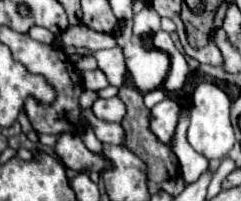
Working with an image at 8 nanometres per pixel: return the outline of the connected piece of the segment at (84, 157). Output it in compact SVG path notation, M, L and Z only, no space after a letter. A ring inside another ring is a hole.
M61 134L57 146L55 146L59 158L65 162L67 168L81 172L81 170L93 170L93 172L103 172L111 168L111 162L103 154L95 154L87 150L87 146L81 142L77 134Z

